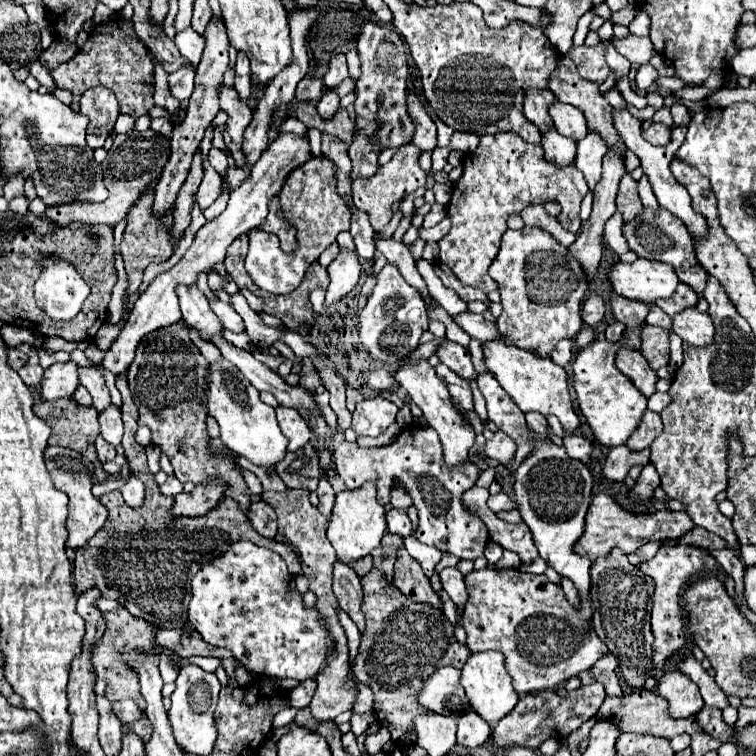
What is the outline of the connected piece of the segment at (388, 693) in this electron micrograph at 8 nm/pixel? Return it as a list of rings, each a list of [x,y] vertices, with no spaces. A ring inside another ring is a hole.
[[[378,568],[362,578],[362,588],[366,632],[362,634],[360,652],[354,660],[354,674],[374,692],[374,716],[378,724],[388,728],[398,746],[408,748],[416,740],[414,716],[428,712],[416,700],[422,682],[440,666],[462,668],[472,652],[468,646],[458,644],[454,626],[442,610],[406,600],[396,586],[386,588],[386,576],[382,576]]]

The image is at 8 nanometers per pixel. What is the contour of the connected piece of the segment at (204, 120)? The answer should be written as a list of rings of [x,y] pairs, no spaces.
[[[212,14],[206,32],[202,34],[206,40],[206,48],[202,54],[202,60],[198,64],[198,72],[196,72],[196,88],[194,94],[190,96],[190,106],[186,110],[186,118],[180,126],[174,128],[172,138],[170,138],[170,160],[166,164],[166,168],[162,170],[160,180],[156,182],[156,200],[154,200],[154,212],[156,214],[164,214],[176,200],[180,186],[184,184],[188,172],[190,172],[190,164],[192,164],[192,156],[198,150],[206,128],[212,124],[212,120],[216,118],[220,106],[218,106],[218,88],[222,84],[222,76],[228,68],[228,36],[226,36],[226,26],[222,24],[222,18],[218,14]]]

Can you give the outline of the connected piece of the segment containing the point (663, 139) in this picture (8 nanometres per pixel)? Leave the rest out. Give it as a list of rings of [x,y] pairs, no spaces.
[[[650,124],[646,130],[644,130],[644,140],[648,140],[650,144],[654,146],[664,146],[670,142],[670,128],[666,124]]]

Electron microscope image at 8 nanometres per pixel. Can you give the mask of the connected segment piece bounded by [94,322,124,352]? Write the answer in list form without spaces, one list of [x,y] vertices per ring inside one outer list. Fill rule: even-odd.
[[[118,322],[118,324],[106,324],[106,326],[102,326],[102,328],[98,330],[96,338],[94,338],[96,346],[98,346],[102,352],[106,352],[106,350],[110,348],[110,344],[114,342],[114,338],[120,334],[120,330],[122,330],[122,328],[124,328],[124,322]]]

